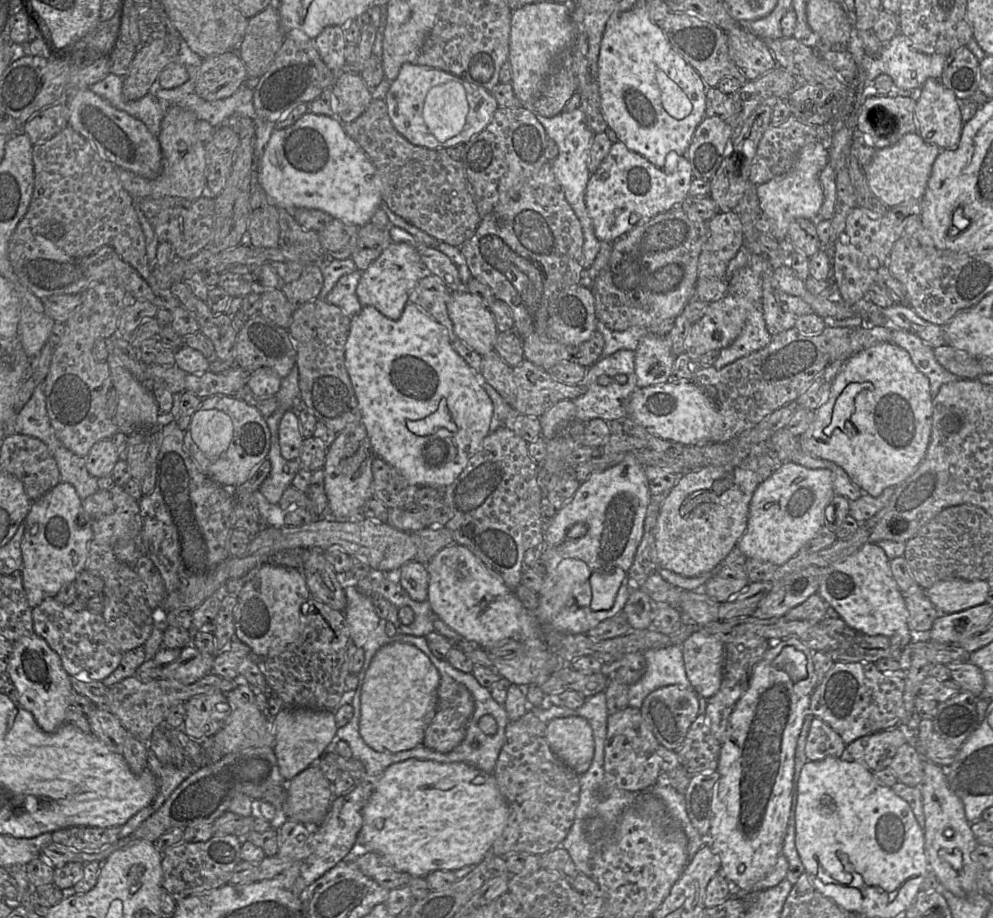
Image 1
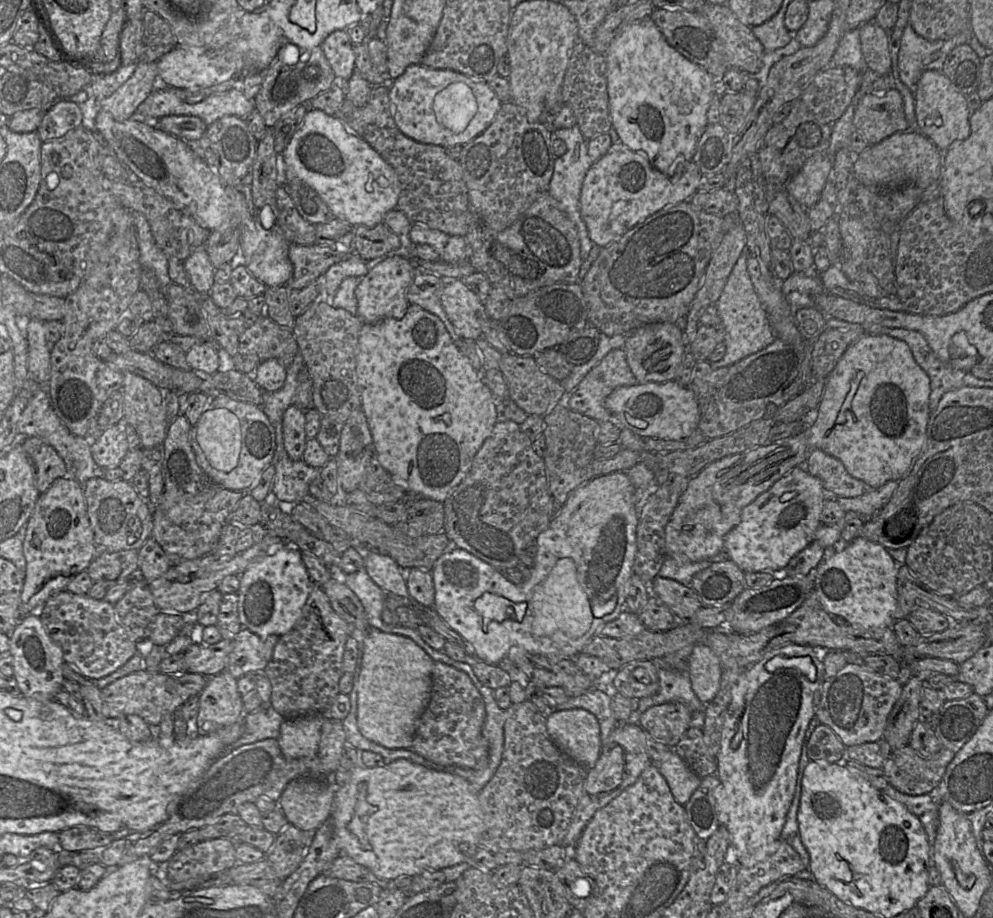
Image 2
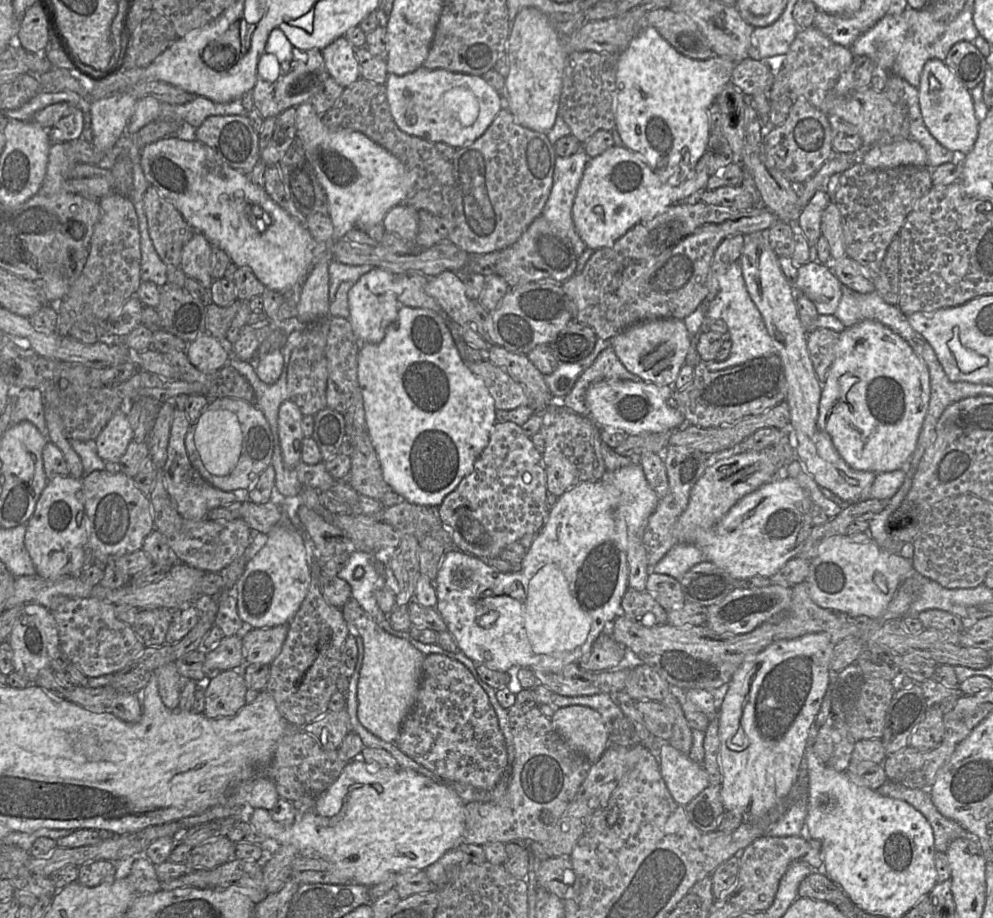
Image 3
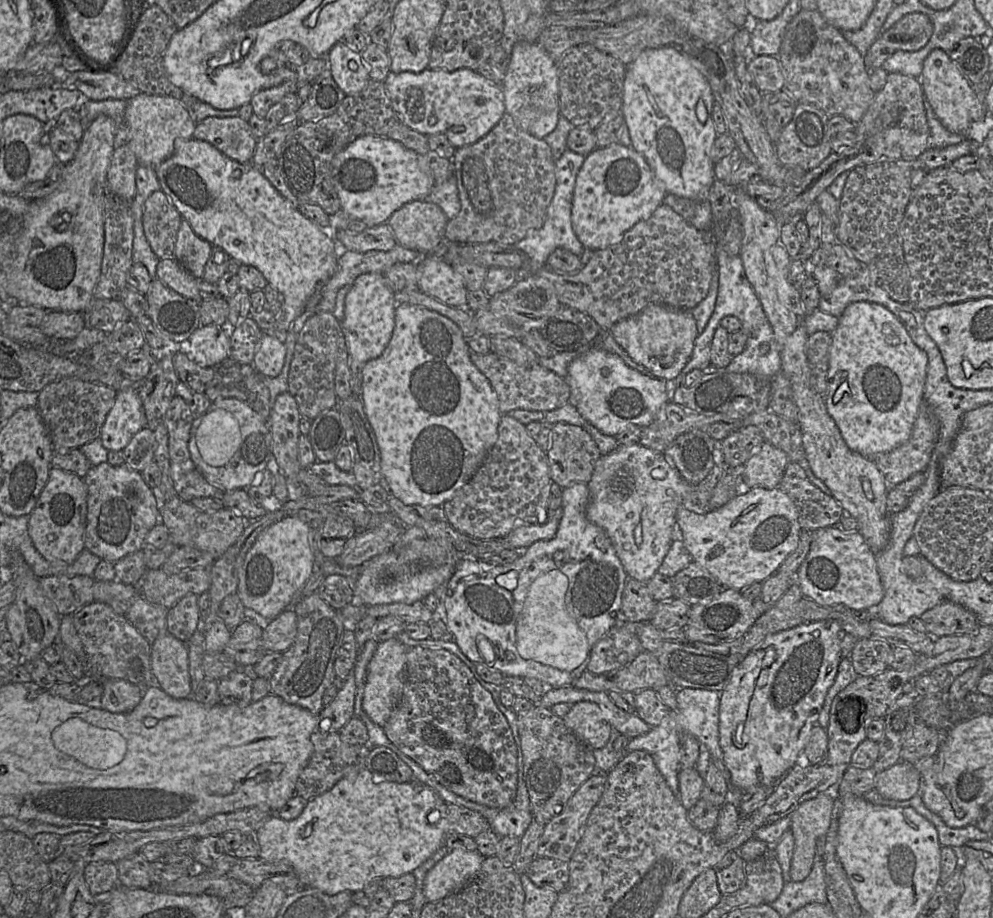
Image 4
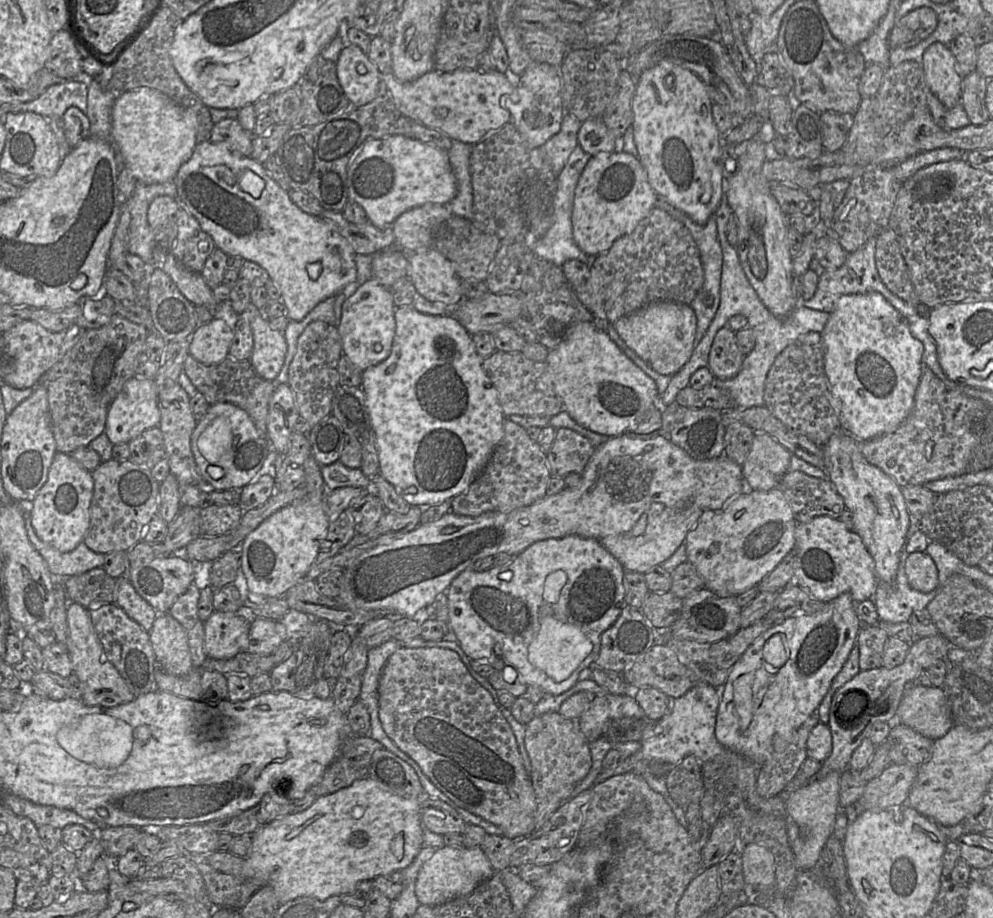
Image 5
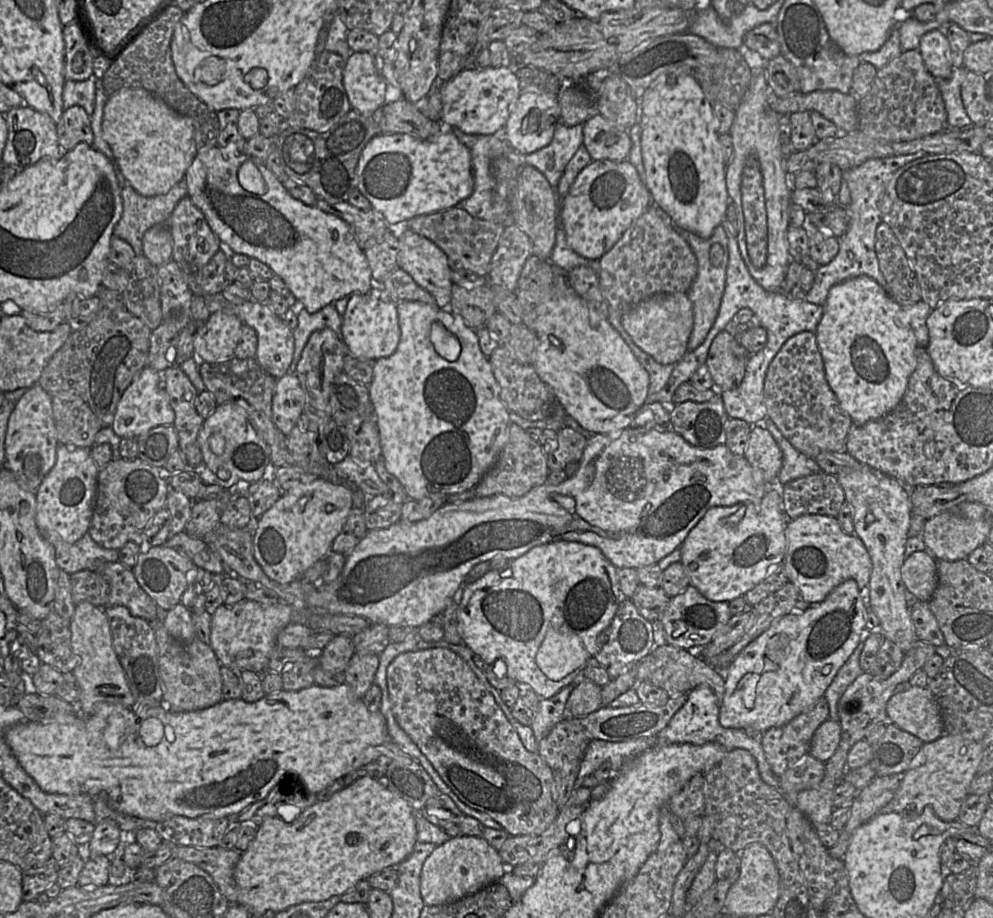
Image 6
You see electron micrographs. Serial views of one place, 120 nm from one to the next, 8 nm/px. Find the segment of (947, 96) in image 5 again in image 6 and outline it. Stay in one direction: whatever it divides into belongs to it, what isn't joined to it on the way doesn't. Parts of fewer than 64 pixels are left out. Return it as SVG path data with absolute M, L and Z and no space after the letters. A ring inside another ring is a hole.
M934 29L925 33L920 39L918 50L926 69L936 80L947 79L951 76L950 46L941 30Z

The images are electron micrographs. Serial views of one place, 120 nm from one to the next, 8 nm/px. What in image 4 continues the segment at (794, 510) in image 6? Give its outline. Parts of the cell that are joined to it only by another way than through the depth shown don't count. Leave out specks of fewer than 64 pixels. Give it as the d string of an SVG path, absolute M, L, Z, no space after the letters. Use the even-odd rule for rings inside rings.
M789 462L778 486L794 503L803 530L839 525L844 515L841 505L808 479L797 462Z

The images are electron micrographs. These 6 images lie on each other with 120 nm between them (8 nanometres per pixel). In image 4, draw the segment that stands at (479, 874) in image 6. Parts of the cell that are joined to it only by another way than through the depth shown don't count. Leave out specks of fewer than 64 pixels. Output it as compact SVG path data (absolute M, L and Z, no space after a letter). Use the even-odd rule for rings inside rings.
M452 849L426 874L424 895L435 902L463 889L481 868L484 857L476 851Z

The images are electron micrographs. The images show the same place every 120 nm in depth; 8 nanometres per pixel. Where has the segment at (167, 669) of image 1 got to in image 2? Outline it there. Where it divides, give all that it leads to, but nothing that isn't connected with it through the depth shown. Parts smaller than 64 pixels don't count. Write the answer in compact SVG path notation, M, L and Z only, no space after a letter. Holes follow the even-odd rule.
M221 639L213 645L191 644L184 653L187 672L213 677L226 670L234 640Z

